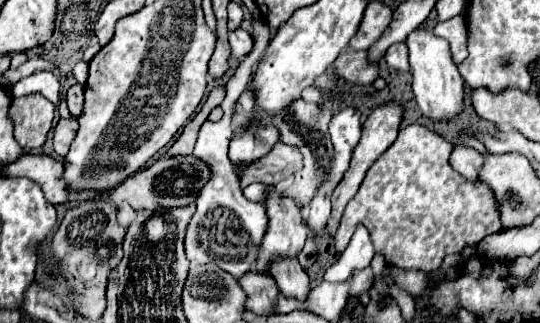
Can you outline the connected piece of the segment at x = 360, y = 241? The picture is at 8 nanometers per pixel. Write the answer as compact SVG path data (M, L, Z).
M363 226L357 228L357 232L353 234L347 250L339 256L339 260L333 266L329 266L319 280L311 280L311 290L315 286L319 286L321 282L345 282L347 278L351 278L351 274L355 270L367 268L374 255L374 247L367 230Z

